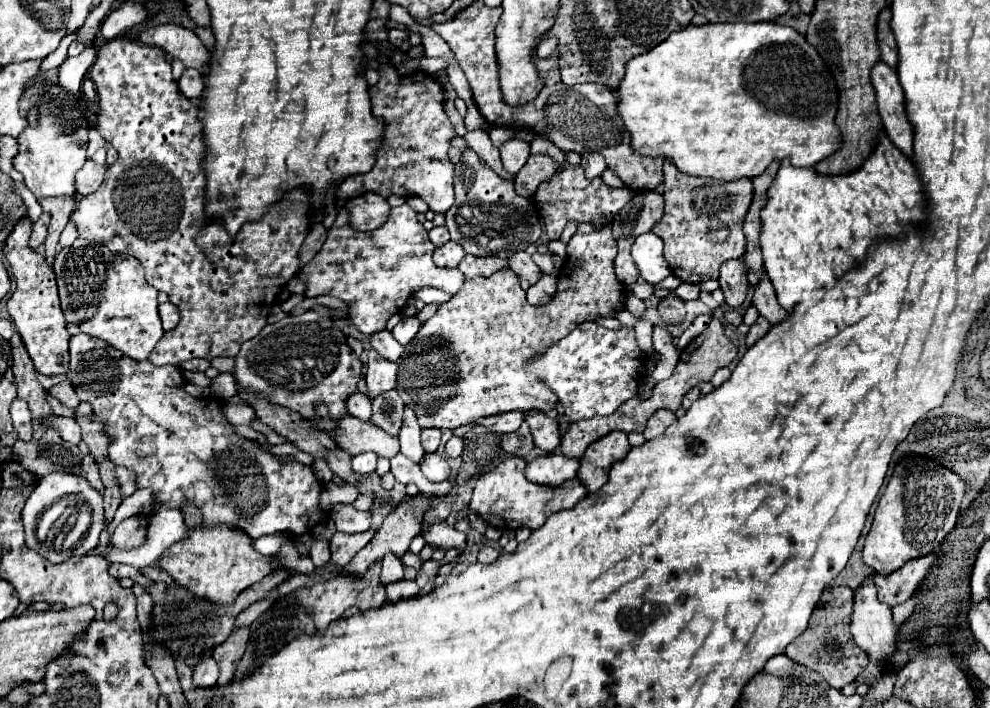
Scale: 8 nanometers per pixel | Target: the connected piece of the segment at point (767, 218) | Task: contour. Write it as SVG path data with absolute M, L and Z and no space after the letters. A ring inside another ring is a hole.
M881 133L881 139L877 139L877 147L873 147L873 155L869 155L869 159L865 159L865 163L857 169L857 171L851 171L851 175L817 175L815 169L797 169L789 163L789 159L783 159L777 175L775 175L775 181L771 185L771 189L767 191L767 201L761 209L761 253L763 253L763 267L765 267L765 273L769 275L775 291L777 291L777 301L781 303L783 309L791 311L793 305L801 303L803 299L807 299L813 291L821 289L821 287L829 287L829 283L833 279L837 279L839 275L843 275L843 271L851 269L855 263L859 263L859 259L865 255L867 247L877 241L877 239L885 239L885 237L899 237L899 233L903 233L903 229L907 227L915 227L917 223L921 225L923 219L925 219L925 213L923 213L923 191L921 191L921 183L917 179L917 173L915 173L915 167L911 165L909 157L905 153L901 153L893 143L891 139Z

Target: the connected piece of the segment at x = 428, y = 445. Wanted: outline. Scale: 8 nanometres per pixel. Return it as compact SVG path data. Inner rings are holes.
M423 429L421 431L421 443L427 453L435 453L441 443L441 429Z

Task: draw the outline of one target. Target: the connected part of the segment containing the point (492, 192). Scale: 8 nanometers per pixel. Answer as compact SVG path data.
M463 149L461 161L455 165L455 205L445 213L451 241L463 245L473 255L505 257L513 251L527 249L529 243L541 239L543 223L531 199L521 199L511 181L499 177L473 149Z

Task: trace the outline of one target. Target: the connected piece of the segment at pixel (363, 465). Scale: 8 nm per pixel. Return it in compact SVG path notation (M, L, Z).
M361 453L361 455L357 455L357 457L351 459L351 465L353 465L353 471L357 475L373 473L375 465L377 465L377 455L373 455L373 453Z

